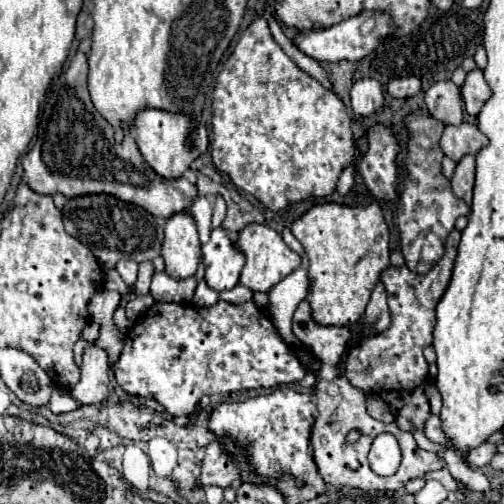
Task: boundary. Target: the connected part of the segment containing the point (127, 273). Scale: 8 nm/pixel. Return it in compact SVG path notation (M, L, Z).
M120 260L116 266L118 274L122 276L122 280L126 284L136 284L136 276L138 276L138 264L134 260Z

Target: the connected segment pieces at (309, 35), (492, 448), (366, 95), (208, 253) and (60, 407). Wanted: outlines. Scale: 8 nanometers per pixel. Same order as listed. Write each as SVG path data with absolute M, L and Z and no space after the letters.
M362 12L354 18L348 18L344 22L338 22L330 28L322 28L322 30L298 30L296 36L292 38L294 46L310 56L316 58L320 62L338 62L338 60L362 60L364 56L368 56L372 50L376 50L382 44L384 36L390 36L394 32L394 24L390 22L388 14L380 14L380 12Z
M484 442L482 446L478 446L476 450L470 452L470 456L466 458L466 462L468 462L470 466L474 466L474 468L482 468L482 466L490 464L490 460L492 460L492 456L494 456L496 452L498 452L498 450L496 450L496 444L494 444L494 442Z
M358 80L350 90L350 102L356 116L370 116L384 104L384 90L378 80Z
M216 228L210 240L202 246L204 252L204 280L216 290L232 290L238 284L240 270L244 266L244 254L234 246L234 238L222 228Z
M54 388L48 408L50 408L52 414L66 414L66 412L72 412L76 408L76 402L72 400L72 396L66 390Z

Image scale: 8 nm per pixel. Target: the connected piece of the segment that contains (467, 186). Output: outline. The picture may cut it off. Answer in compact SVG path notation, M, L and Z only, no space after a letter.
M466 154L456 164L456 170L454 170L454 176L450 182L452 182L452 192L460 200L470 204L472 202L472 188L474 188L474 156L472 154Z

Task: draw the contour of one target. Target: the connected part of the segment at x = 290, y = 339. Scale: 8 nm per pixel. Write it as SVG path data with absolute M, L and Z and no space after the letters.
M285 228L281 233L282 239L286 244L302 258L302 266L292 272L290 276L286 276L284 280L280 280L270 292L270 306L268 306L268 316L272 320L272 324L276 326L278 334L282 336L282 340L288 346L298 348L300 340L292 334L292 314L296 312L298 304L306 298L308 292L308 258L302 248L302 245L293 236L289 228Z

